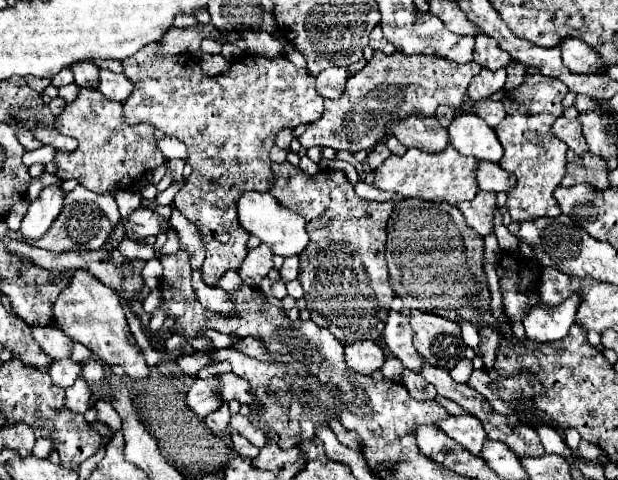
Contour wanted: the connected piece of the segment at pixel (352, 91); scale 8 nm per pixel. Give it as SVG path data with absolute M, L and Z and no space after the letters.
M375 52L363 70L349 76L341 98L325 100L323 116L307 126L305 134L299 138L301 146L331 146L351 154L371 150L389 136L389 124L397 122L397 118L433 116L439 106L453 106L459 110L467 98L471 78L479 70L481 66L477 62L457 64L439 56L405 56L401 52L387 56Z

